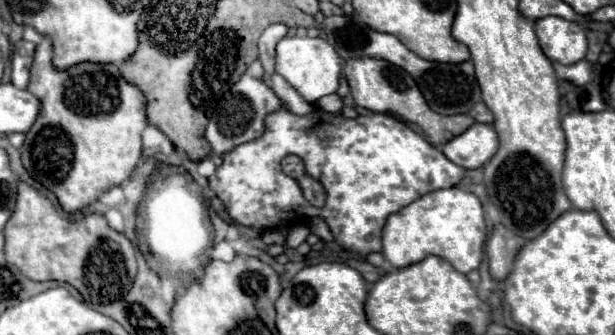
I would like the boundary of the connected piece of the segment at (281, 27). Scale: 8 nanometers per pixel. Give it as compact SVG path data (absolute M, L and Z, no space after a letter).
M271 24L265 28L265 32L259 38L259 60L265 68L265 72L275 72L275 46L281 38L287 36L285 24Z

